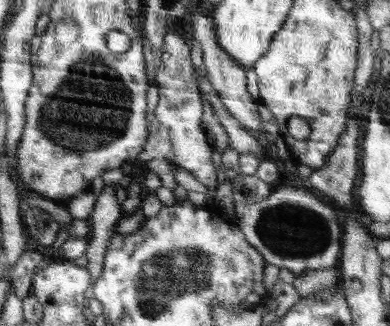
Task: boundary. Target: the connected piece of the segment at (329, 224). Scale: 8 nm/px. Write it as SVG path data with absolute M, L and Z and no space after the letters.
M281 185L280 189L266 196L258 203L234 203L236 208L236 225L245 233L247 240L258 250L258 253L270 265L286 268L295 274L300 274L308 269L328 269L337 267L341 255L341 240L343 225L338 219L334 205L319 201L310 189L301 185Z

